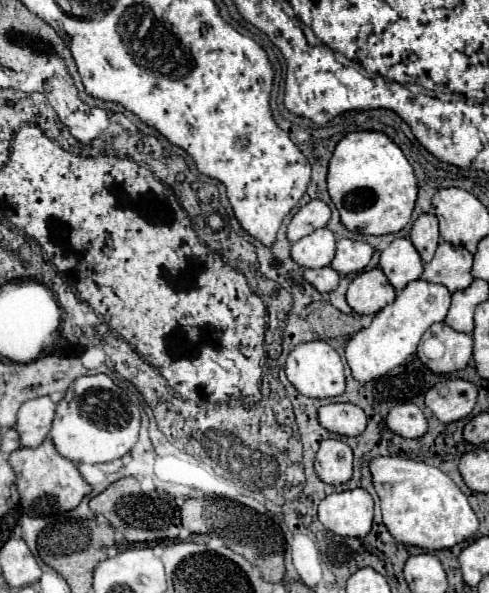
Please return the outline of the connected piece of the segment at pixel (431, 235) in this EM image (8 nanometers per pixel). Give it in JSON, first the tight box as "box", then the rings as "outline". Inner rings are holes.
{"box":[410,215,440,263],"outline":[[[420,215],[414,221],[414,227],[410,231],[410,241],[414,243],[416,251],[420,253],[422,263],[428,263],[434,257],[438,239],[440,239],[440,235],[438,235],[436,215]]]}

